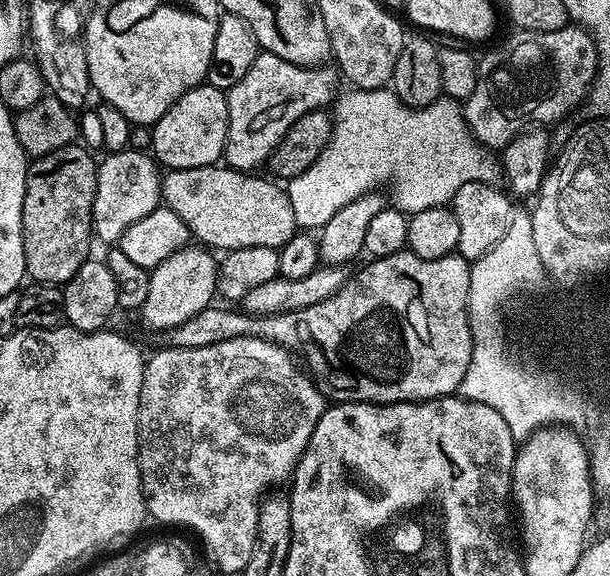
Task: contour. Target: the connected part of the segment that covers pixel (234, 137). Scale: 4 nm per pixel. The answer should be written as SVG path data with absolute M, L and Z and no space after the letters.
M260 52L248 68L244 80L236 84L226 94L228 104L228 132L226 133L225 165L231 170L257 171L258 165L265 163L270 155L278 149L280 140L288 132L288 128L300 116L313 110L323 109L330 98L330 78L322 68L303 68L288 60L280 60L280 56Z

